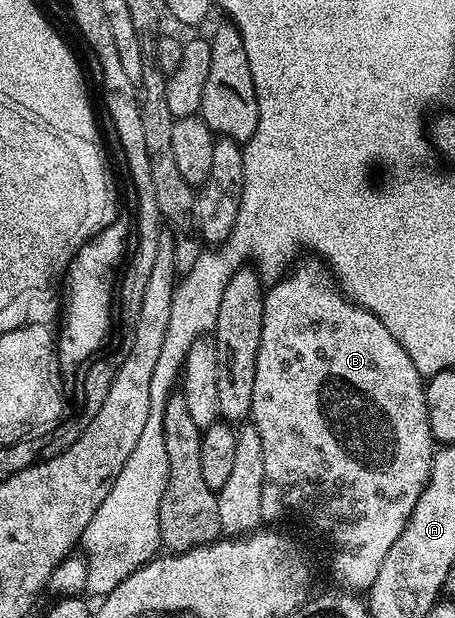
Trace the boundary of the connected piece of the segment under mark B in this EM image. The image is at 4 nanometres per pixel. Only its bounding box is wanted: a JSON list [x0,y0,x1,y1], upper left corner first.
[250,258,434,593]

